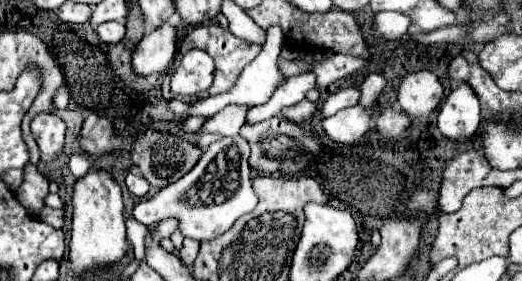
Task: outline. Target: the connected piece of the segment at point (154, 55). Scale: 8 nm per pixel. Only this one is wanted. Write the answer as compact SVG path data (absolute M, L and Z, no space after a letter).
M164 23L160 29L142 37L132 51L132 71L138 77L162 73L172 65L176 53L176 29Z

